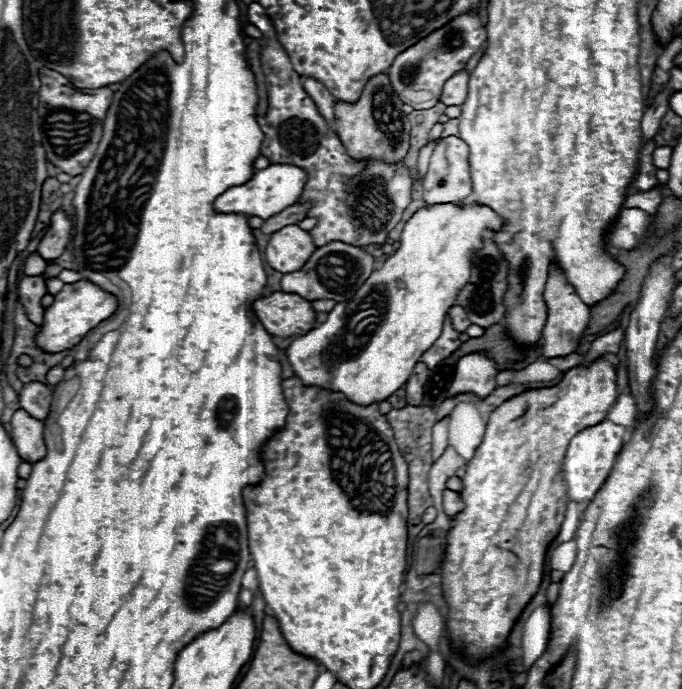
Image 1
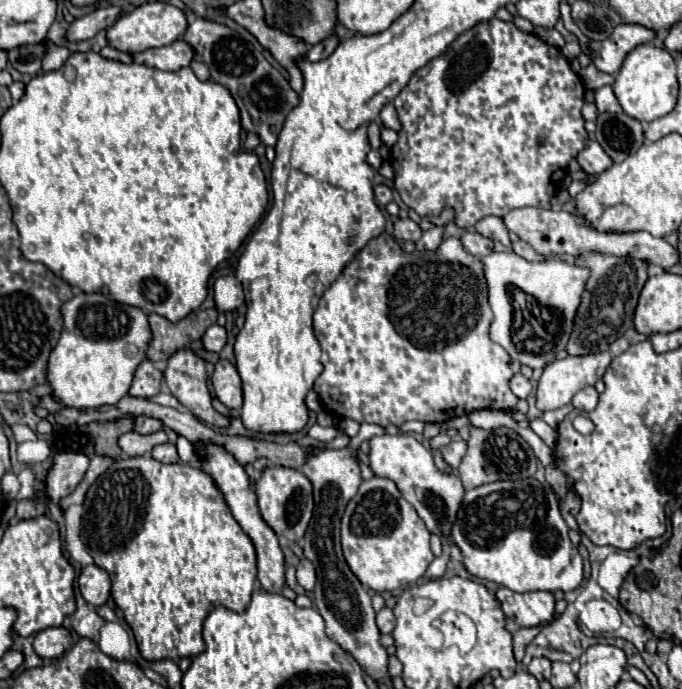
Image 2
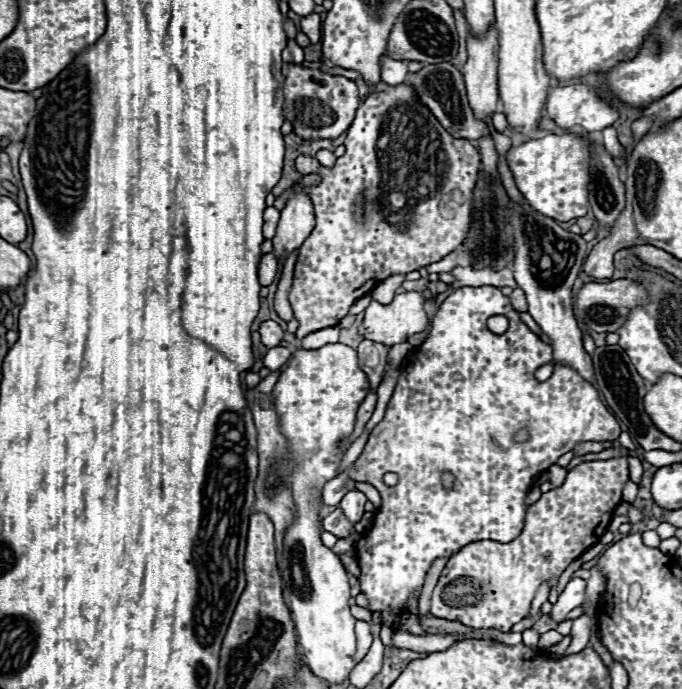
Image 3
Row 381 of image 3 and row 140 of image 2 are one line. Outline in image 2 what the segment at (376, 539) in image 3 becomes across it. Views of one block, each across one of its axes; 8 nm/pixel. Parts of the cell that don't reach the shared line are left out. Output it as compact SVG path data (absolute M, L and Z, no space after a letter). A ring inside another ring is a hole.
M492 18L492 20L488 20L488 22L484 22L484 24L478 24L472 32L468 32L468 34L464 34L460 40L456 40L454 44L452 44L452 48L444 54L444 56L438 56L436 60L430 60L424 68L420 68L420 72L416 72L416 76L412 76L412 80L406 84L406 88L396 96L396 100L394 100L394 106L396 106L396 112L398 112L398 118L400 118L400 122L402 122L402 130L398 132L398 142L392 146L392 166L394 166L394 170L396 170L396 180L394 180L394 186L396 186L396 190L400 192L400 196L402 196L402 200L404 200L404 204L408 206L408 208L412 208L416 214L420 214L420 216L440 216L442 214L442 210L444 208L452 208L454 210L454 224L456 226L460 226L460 228L472 228L480 218L484 218L484 216L504 216L506 212L510 212L510 210L514 210L514 208L524 208L524 206L536 206L536 208L552 208L552 196L556 194L556 190L560 188L560 182L562 182L562 178L566 176L566 166L568 166L568 162L580 152L580 148L584 148L584 144L586 144L586 130L584 130L584 118L582 118L582 114L580 114L580 110L582 110L582 104L584 104L584 84L582 84L582 80L578 78L578 74L570 68L570 62L562 56L562 52L556 48L556 46L550 46L550 44L546 44L544 40L540 40L538 36L534 36L534 34L526 34L526 32L522 32L520 28L516 28L514 26L514 22L504 22L504 20L498 20L498 18ZM538 138L544 138L546 142L544 144L538 144Z

